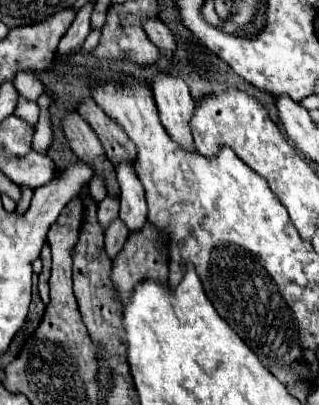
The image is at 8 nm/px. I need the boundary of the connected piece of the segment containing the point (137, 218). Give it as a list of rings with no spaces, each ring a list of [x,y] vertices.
[[[128,164],[116,166],[116,176],[120,184],[120,218],[126,222],[128,230],[142,230],[146,224],[146,200],[144,200],[144,188],[136,176],[136,172]]]

